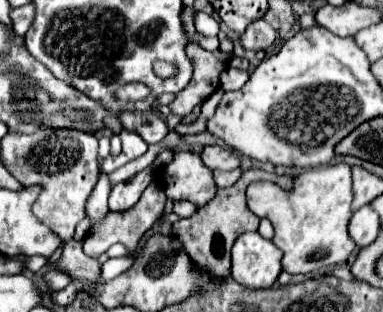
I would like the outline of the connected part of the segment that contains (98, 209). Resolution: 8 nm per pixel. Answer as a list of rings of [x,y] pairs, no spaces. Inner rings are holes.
[[[102,173],[100,181],[98,181],[90,201],[88,201],[88,207],[86,207],[86,213],[92,217],[92,223],[100,221],[108,213],[108,193],[110,193],[110,189],[112,189],[112,185],[108,181],[108,175]]]

